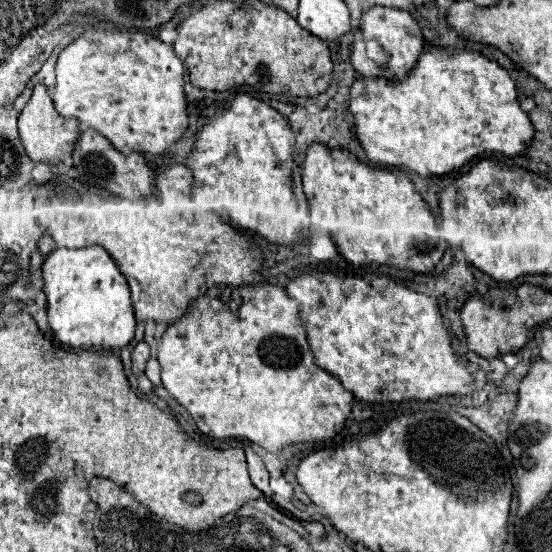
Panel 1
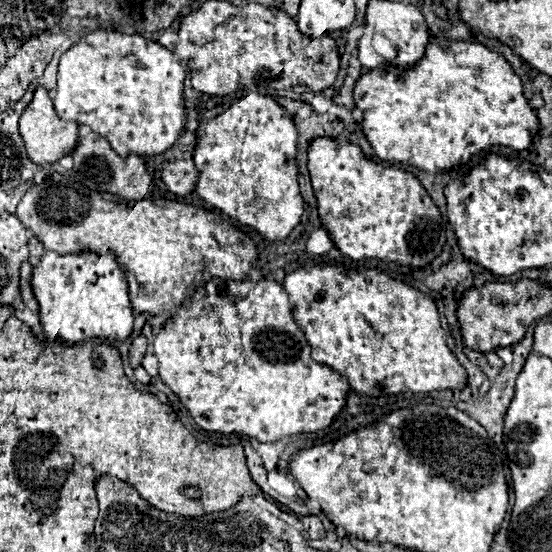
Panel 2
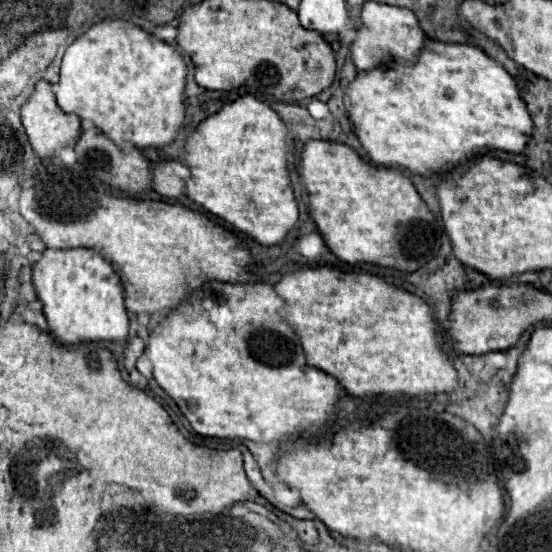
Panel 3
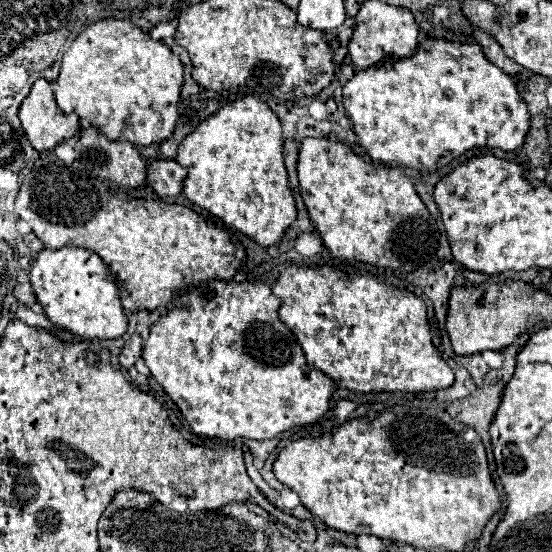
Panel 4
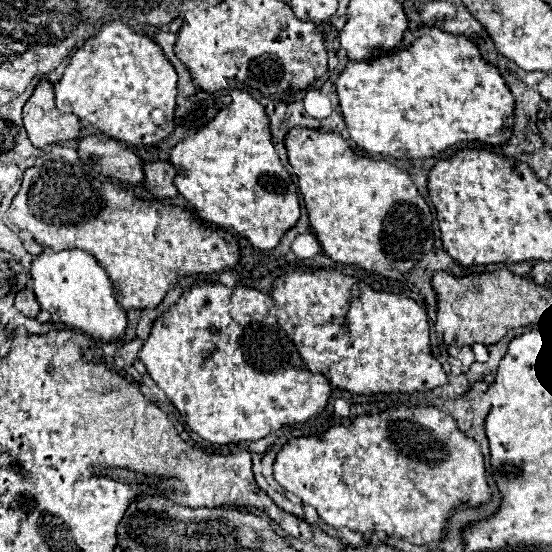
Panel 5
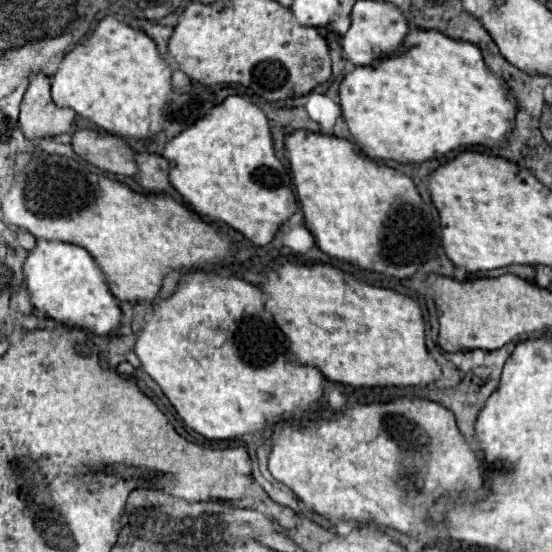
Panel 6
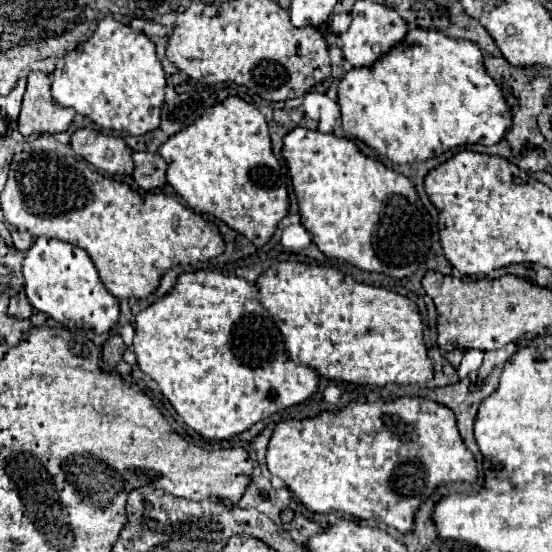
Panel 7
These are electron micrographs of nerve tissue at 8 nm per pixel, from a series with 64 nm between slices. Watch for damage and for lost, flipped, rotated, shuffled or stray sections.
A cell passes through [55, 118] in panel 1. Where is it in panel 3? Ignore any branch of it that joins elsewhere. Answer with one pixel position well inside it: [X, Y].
[50, 130]

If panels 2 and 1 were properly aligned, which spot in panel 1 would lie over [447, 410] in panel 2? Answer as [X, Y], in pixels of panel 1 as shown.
[449, 415]

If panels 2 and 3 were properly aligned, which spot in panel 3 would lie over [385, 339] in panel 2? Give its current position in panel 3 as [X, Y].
[382, 344]

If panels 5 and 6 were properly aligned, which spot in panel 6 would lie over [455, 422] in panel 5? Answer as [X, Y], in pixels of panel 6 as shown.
[451, 417]

